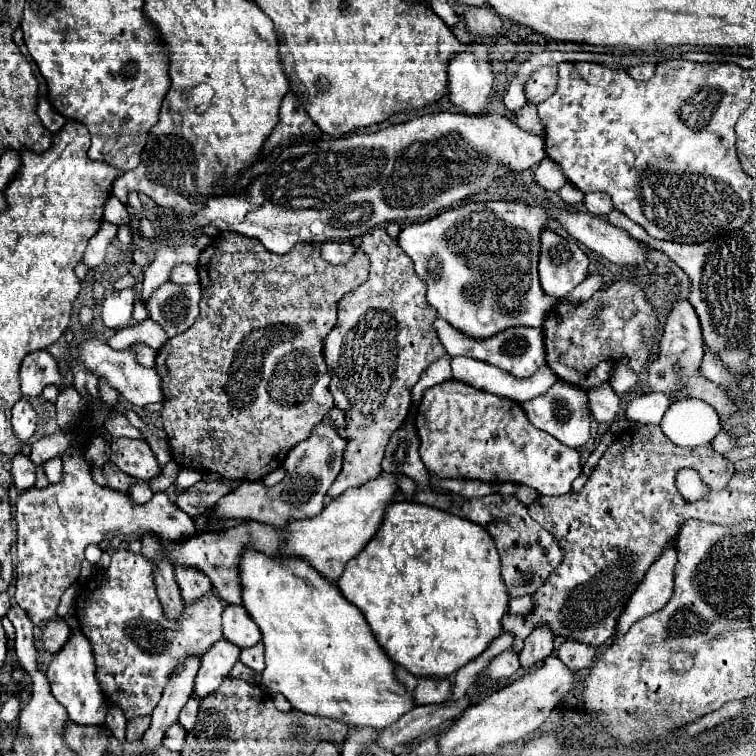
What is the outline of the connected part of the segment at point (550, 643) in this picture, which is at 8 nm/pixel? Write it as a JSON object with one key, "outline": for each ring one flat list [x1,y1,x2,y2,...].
{"outline":[[538,626,524,642,520,652,520,668,532,668,534,664,546,660,554,650,554,638,546,626]]}

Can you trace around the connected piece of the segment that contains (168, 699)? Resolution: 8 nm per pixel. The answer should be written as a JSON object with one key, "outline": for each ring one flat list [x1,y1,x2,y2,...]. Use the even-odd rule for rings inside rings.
{"outline":[[188,656,184,660,184,664,172,672,172,678,166,684,162,698,152,712,152,724,150,724,148,732,144,734,142,742,150,744,150,746,162,744,164,730,176,722,182,706,186,704,186,700,190,698,190,694,194,690,194,676,196,676,198,668,200,668,200,658]]}

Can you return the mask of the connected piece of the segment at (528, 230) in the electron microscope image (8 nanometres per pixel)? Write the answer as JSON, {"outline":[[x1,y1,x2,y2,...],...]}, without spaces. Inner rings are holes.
{"outline":[[472,202,442,212,432,220,402,228,398,244,412,258,416,274,424,278,428,286,426,298,438,310,438,316,472,338,488,338,510,326,540,328,548,310,556,304,554,298,544,294,536,268,540,234,550,220,552,216,542,206,530,206,524,202]]}

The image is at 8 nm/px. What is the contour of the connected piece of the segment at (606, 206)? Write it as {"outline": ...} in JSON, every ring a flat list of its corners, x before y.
{"outline":[[590,192,584,196,584,206,590,214,594,216,606,216,614,210,614,204,612,204,612,198,604,192]]}

